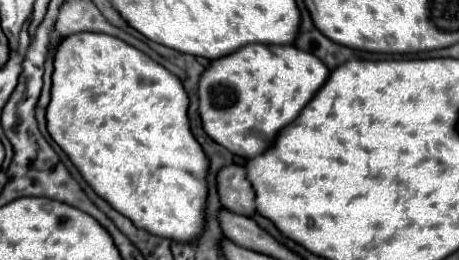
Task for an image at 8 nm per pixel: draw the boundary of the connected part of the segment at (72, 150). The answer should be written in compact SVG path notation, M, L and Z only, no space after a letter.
M80 32L80 34L64 38L56 48L54 74L52 74L52 94L50 94L50 104L46 108L48 134L66 152L70 162L78 168L82 178L88 182L88 186L100 198L104 198L114 210L118 210L120 214L130 218L138 228L148 230L148 232L152 232L156 236L164 236L164 238L192 238L192 234L200 234L200 222L204 220L202 212L204 212L204 204L206 204L208 158L206 158L206 154L202 152L200 144L196 142L196 138L190 132L186 110L188 110L188 96L186 96L180 80L174 74L170 74L164 66L156 64L150 56L146 56L144 52L132 48L130 44L122 42L120 38L114 38L114 36L108 36L108 34L100 34L100 32Z

